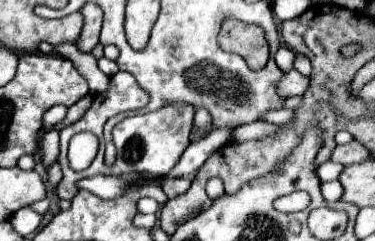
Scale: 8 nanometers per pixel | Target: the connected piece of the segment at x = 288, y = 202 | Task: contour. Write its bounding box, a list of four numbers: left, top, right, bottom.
[273,192,309,212]

